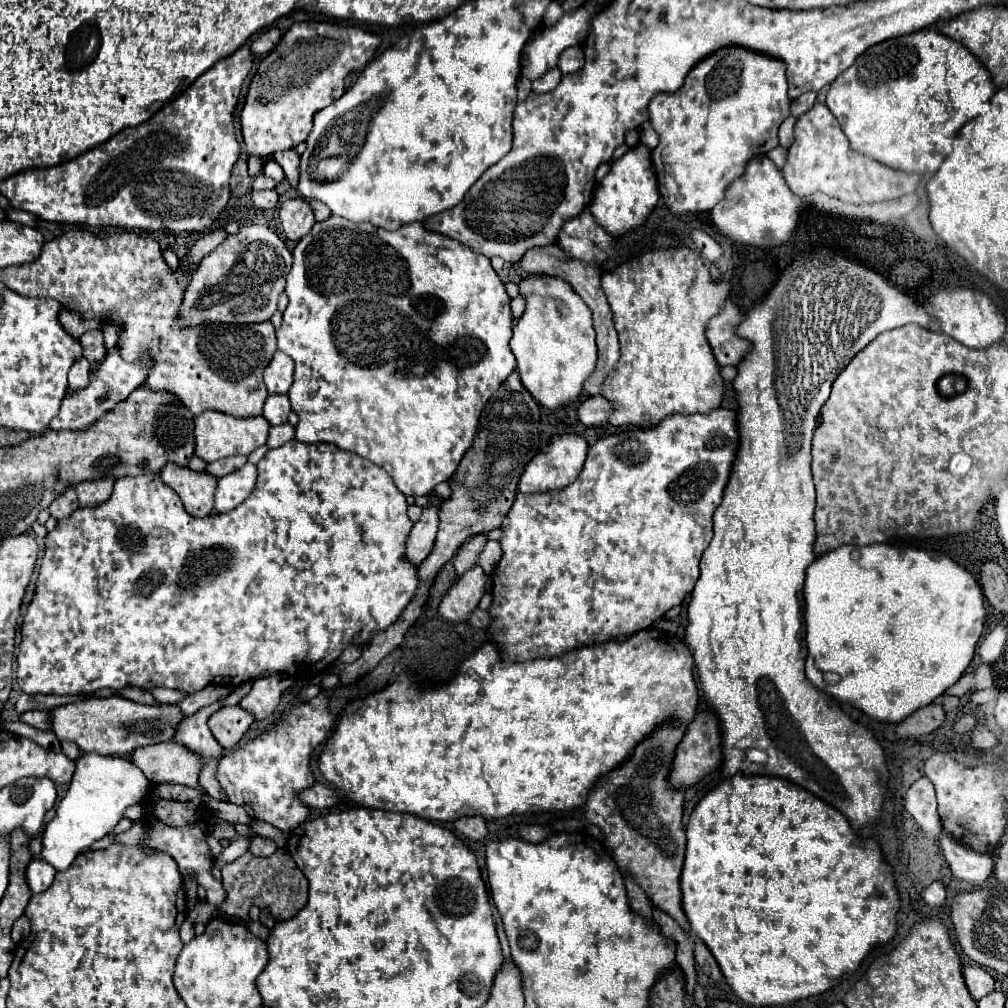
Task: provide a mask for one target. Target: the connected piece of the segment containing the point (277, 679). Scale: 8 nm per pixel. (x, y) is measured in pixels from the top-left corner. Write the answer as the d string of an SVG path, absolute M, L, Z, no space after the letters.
M284 674L262 677L252 684L252 690L240 700L240 706L254 714L256 720L264 720L274 712L282 692L289 688L290 681L292 679Z

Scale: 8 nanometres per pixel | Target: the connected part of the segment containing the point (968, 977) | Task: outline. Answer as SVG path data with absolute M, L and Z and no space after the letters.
M966 966L964 980L966 980L966 986L974 1000L980 1000L982 996L986 996L994 990L994 978L980 966Z

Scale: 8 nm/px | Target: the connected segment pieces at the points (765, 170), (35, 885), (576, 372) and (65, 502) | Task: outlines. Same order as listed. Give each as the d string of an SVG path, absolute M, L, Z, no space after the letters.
M764 154L758 158L752 158L744 170L744 174L730 186L724 200L720 200L712 208L712 220L716 228L748 246L780 246L786 243L792 236L802 212L802 202L794 192L786 186L786 180L782 178L780 168Z
M32 860L26 870L26 882L28 882L32 894L40 894L40 892L48 890L54 880L54 874L56 874L56 870L50 864L46 864L42 860Z
M528 276L520 284L520 294L526 298L526 310L514 326L510 348L526 390L544 408L556 410L578 400L584 382L594 372L598 352L592 312L566 280L554 276Z
M70 488L70 490L66 490L64 494L60 494L58 500L54 500L54 502L50 504L48 510L50 510L50 516L52 516L54 520L62 520L62 518L68 518L76 508L78 508L76 492Z

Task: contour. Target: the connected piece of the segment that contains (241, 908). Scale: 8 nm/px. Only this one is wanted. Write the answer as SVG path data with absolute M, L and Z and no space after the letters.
M250 850L244 852L240 858L222 868L222 884L228 892L222 912L238 920L246 920L248 908L260 904L260 894L268 894L268 910L282 922L294 918L294 914L298 914L308 902L308 880L286 850L276 850L268 858L254 856Z

